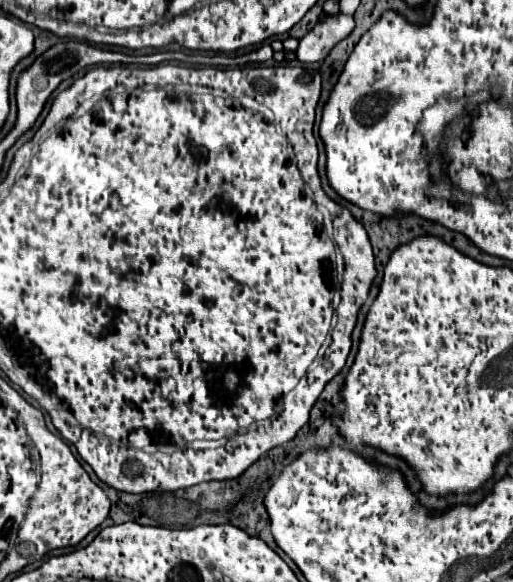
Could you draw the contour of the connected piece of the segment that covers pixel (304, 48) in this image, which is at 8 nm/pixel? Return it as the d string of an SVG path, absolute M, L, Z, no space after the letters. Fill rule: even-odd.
M331 15L323 23L317 23L301 41L297 49L297 59L301 63L311 63L311 61L323 61L333 45L343 41L351 31L355 23L351 15Z

